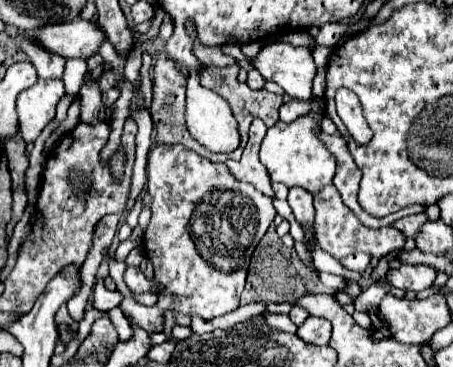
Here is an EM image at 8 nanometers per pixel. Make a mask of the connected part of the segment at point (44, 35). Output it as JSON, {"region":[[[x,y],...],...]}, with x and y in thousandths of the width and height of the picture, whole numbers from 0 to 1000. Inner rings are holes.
{"region":[[[172,54],[93,71],[93,82],[75,82],[66,104],[115,147],[141,158],[194,158],[221,131],[230,93],[208,60]]]}

